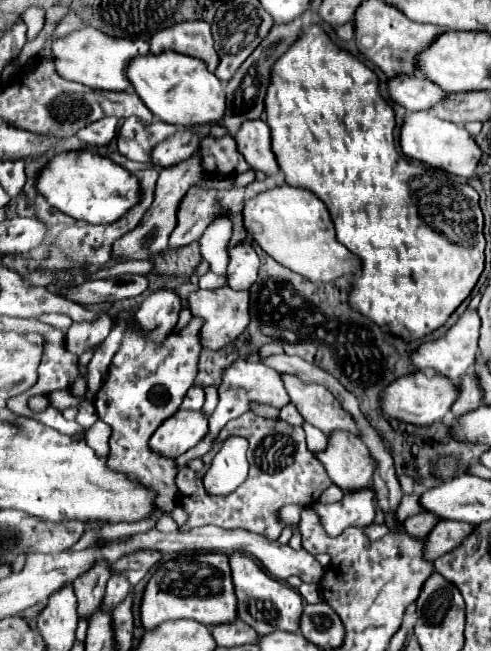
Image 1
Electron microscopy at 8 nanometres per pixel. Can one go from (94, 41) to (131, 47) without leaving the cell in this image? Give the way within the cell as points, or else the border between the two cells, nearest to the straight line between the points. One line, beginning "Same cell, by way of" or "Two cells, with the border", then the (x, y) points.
Same cell, by way of (112, 50)

